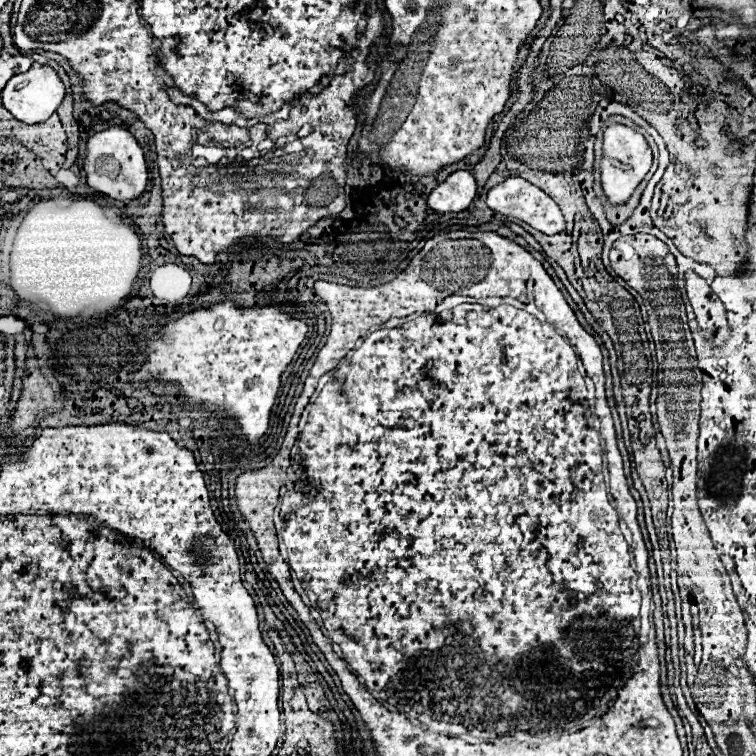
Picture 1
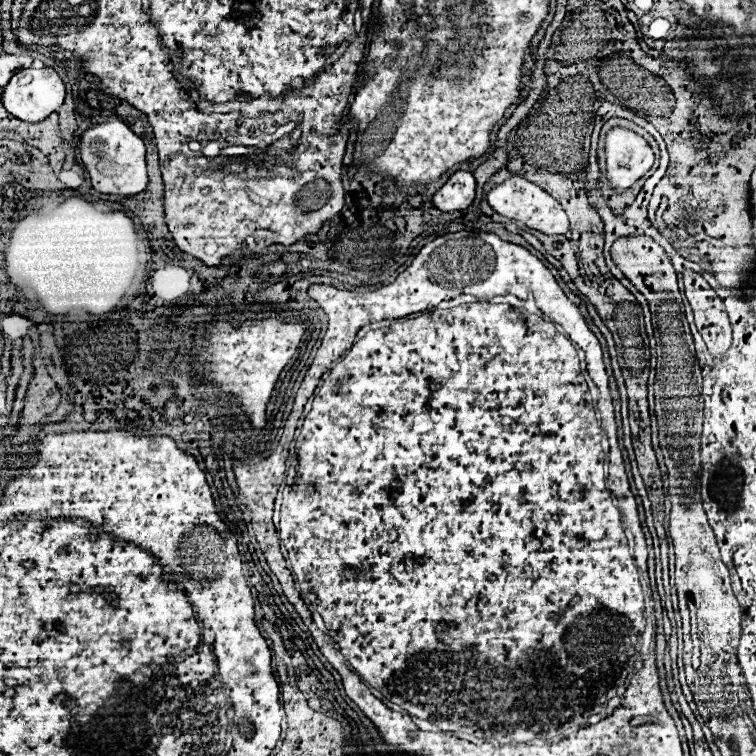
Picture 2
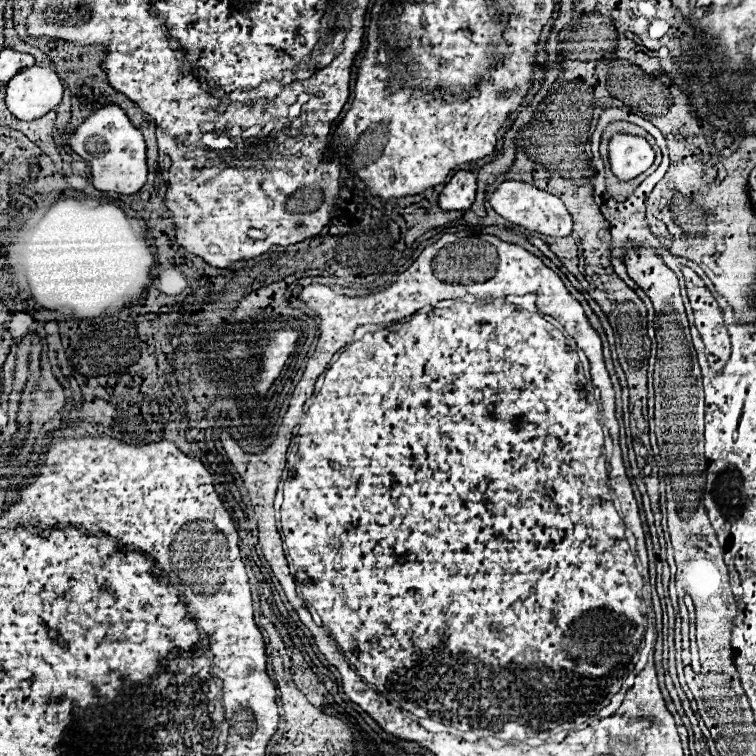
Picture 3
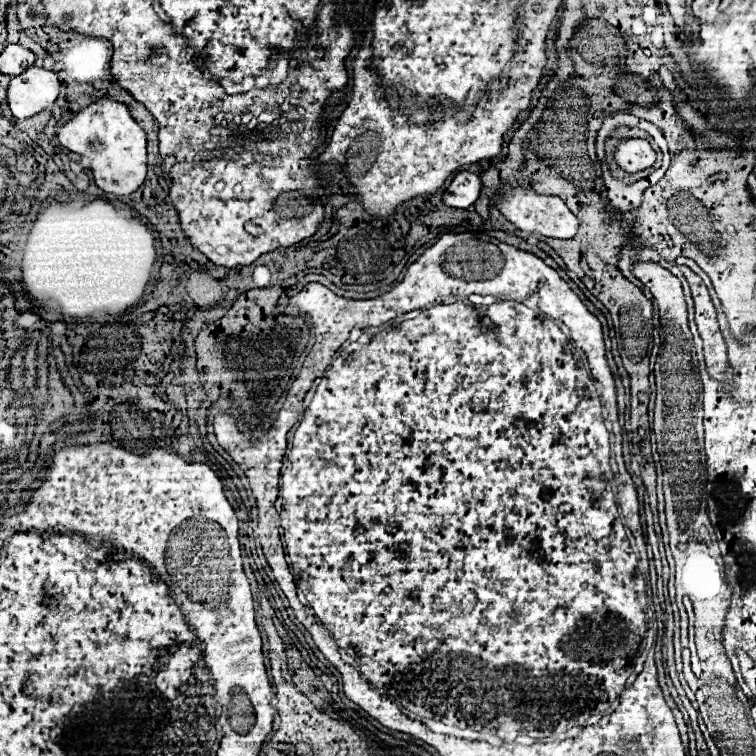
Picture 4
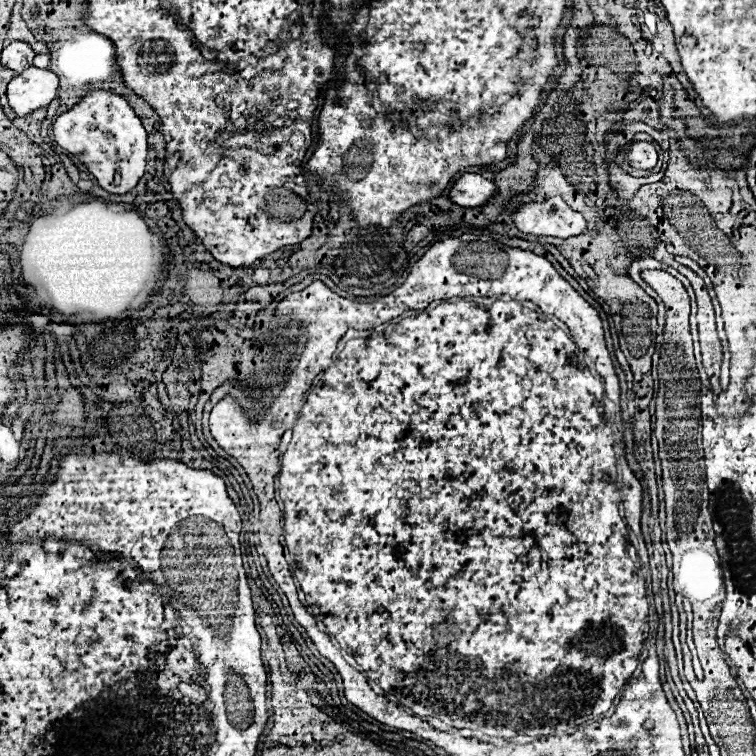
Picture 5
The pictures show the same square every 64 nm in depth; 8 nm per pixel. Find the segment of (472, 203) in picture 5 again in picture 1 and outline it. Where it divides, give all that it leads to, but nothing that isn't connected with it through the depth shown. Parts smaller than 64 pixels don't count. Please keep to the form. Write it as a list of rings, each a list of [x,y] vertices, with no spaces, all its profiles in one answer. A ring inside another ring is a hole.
[[[452,172],[440,186],[428,196],[428,206],[436,212],[462,212],[476,198],[476,180],[470,172]]]

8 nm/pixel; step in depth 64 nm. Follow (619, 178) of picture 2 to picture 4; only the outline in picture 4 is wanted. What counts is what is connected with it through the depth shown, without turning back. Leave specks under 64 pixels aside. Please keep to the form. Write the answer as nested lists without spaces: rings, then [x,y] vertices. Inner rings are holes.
[[[630,138],[630,140],[622,140],[616,146],[614,158],[616,158],[616,164],[624,172],[634,174],[634,172],[650,168],[656,162],[656,152],[652,150],[652,146],[646,140],[632,140]]]

